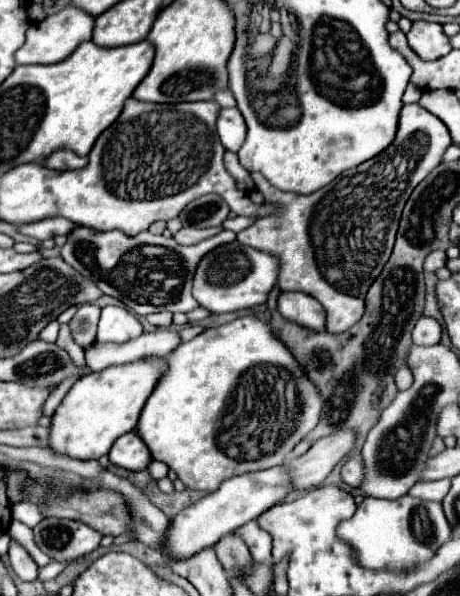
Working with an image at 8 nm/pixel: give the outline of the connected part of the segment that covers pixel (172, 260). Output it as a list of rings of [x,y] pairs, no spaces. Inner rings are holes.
[[[77,226],[67,234],[67,242],[61,248],[61,258],[69,262],[75,270],[93,278],[97,286],[121,300],[135,314],[147,316],[153,312],[191,312],[199,304],[191,296],[193,270],[197,268],[197,260],[201,260],[209,250],[233,242],[235,232],[223,230],[217,236],[203,240],[193,246],[181,246],[173,238],[155,236],[151,232],[139,232],[137,236],[127,236],[121,230],[97,232],[87,226]],[[143,246],[157,246],[155,256],[143,256]]]

